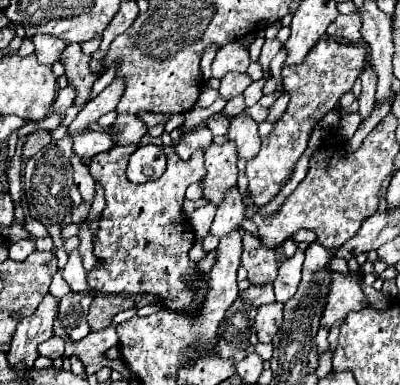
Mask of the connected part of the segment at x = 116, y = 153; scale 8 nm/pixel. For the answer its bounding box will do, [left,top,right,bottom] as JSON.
[89,145,209,313]

